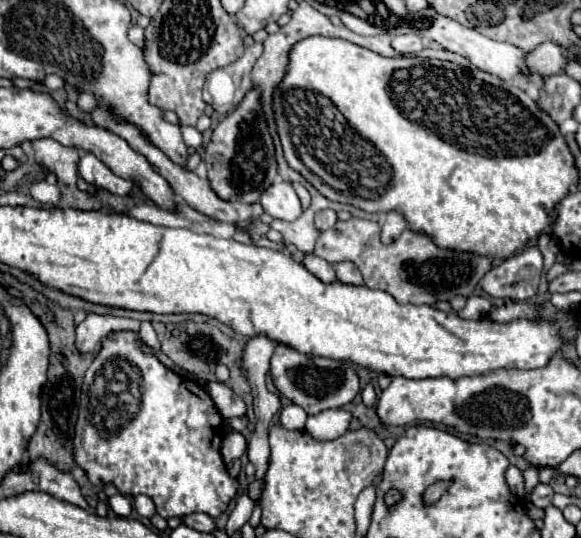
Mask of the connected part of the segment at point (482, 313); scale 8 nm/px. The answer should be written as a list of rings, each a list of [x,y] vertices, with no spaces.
[[[469,296],[467,298],[467,304],[463,310],[455,312],[457,316],[461,318],[469,318],[469,320],[481,320],[481,318],[487,318],[487,314],[491,312],[491,300],[489,298],[483,298],[483,296]]]

